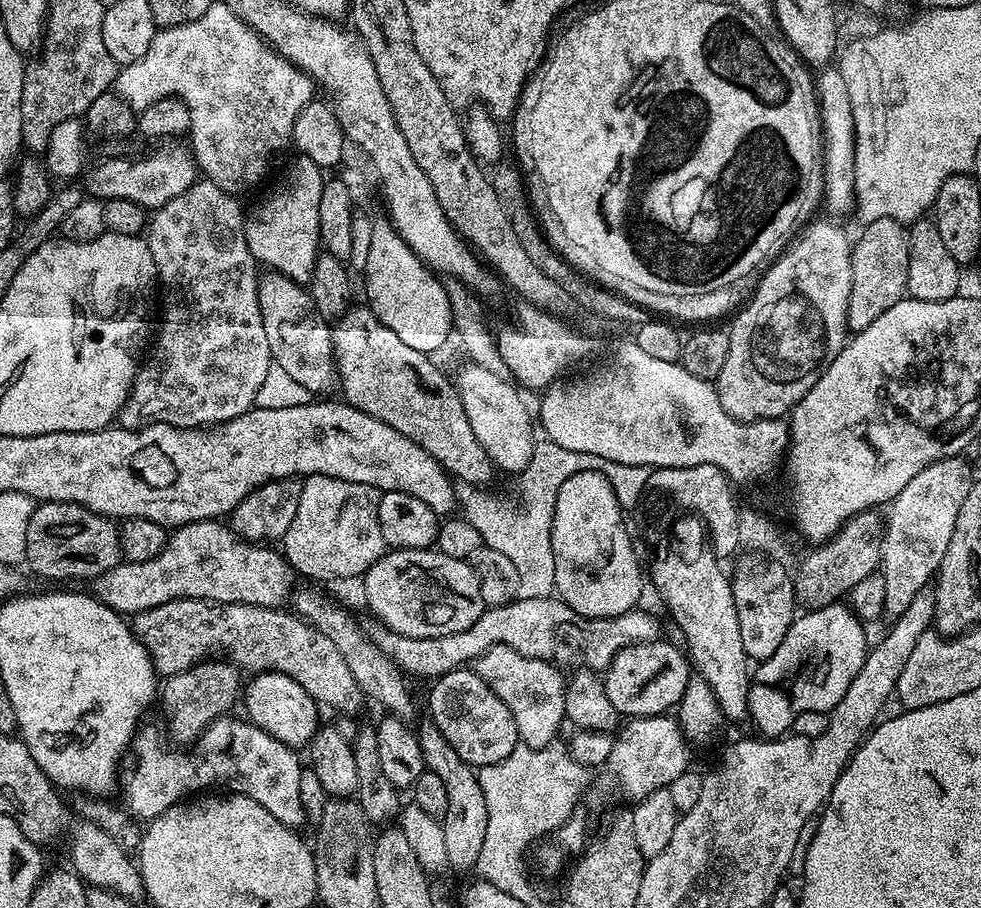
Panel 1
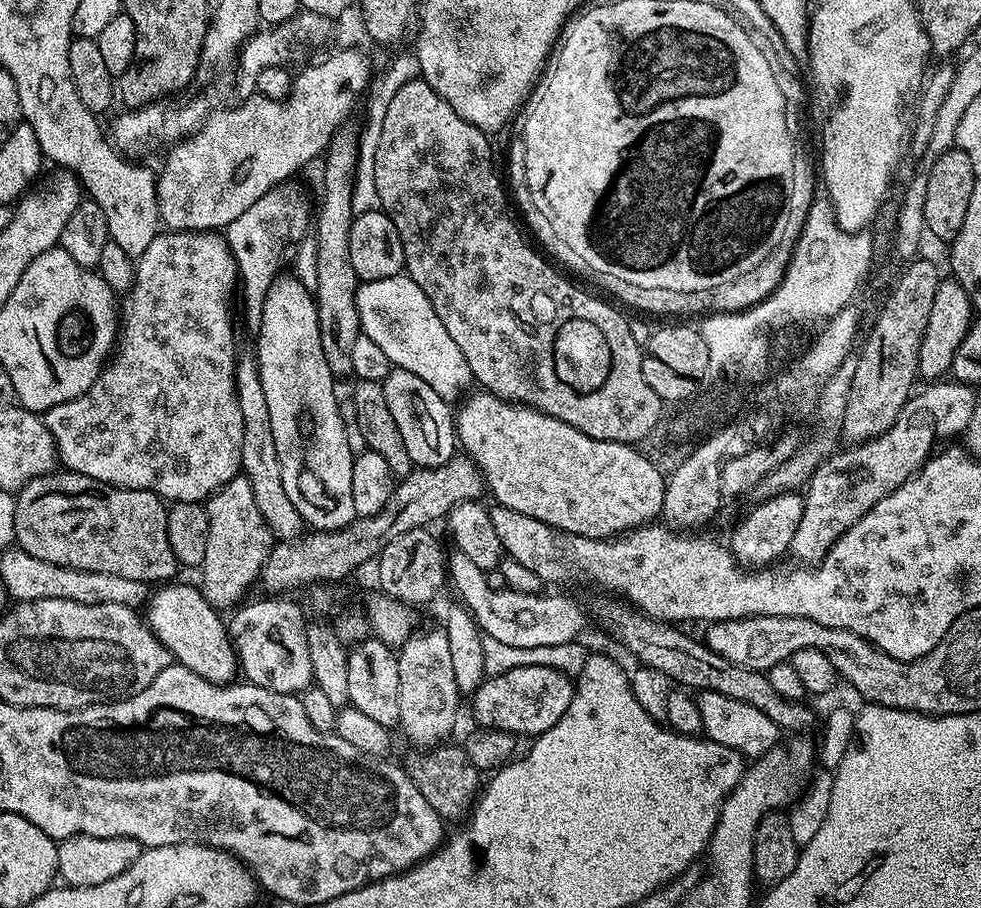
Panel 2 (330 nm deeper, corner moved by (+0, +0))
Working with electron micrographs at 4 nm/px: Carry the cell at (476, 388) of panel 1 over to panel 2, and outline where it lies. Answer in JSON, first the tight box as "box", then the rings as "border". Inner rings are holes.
{"box":[356,274,473,402],"border":[[[401,274],[390,278],[363,281],[356,290],[356,305],[360,319],[360,332],[366,338],[370,338],[370,342],[374,342],[374,346],[379,346],[386,353],[389,365],[418,375],[423,382],[432,386],[442,399],[449,402],[455,401],[455,396],[467,384],[473,383],[472,371],[462,350],[458,350],[458,346],[454,342],[454,338],[450,338],[446,326],[442,326],[438,314],[434,314],[434,310],[430,306],[430,298],[426,298],[426,294],[422,294],[422,290],[412,281],[411,276]]]}

